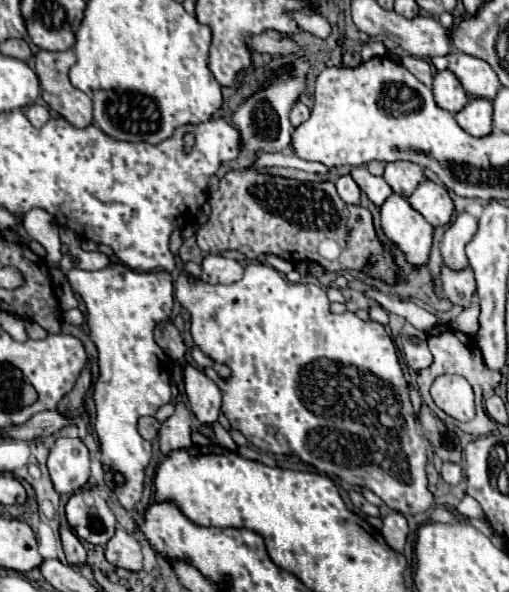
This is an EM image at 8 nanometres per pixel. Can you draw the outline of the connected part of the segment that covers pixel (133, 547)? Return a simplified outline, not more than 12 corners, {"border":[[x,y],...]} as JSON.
{"border":[[118,528],[106,544],[110,564],[142,570],[140,544]]}

